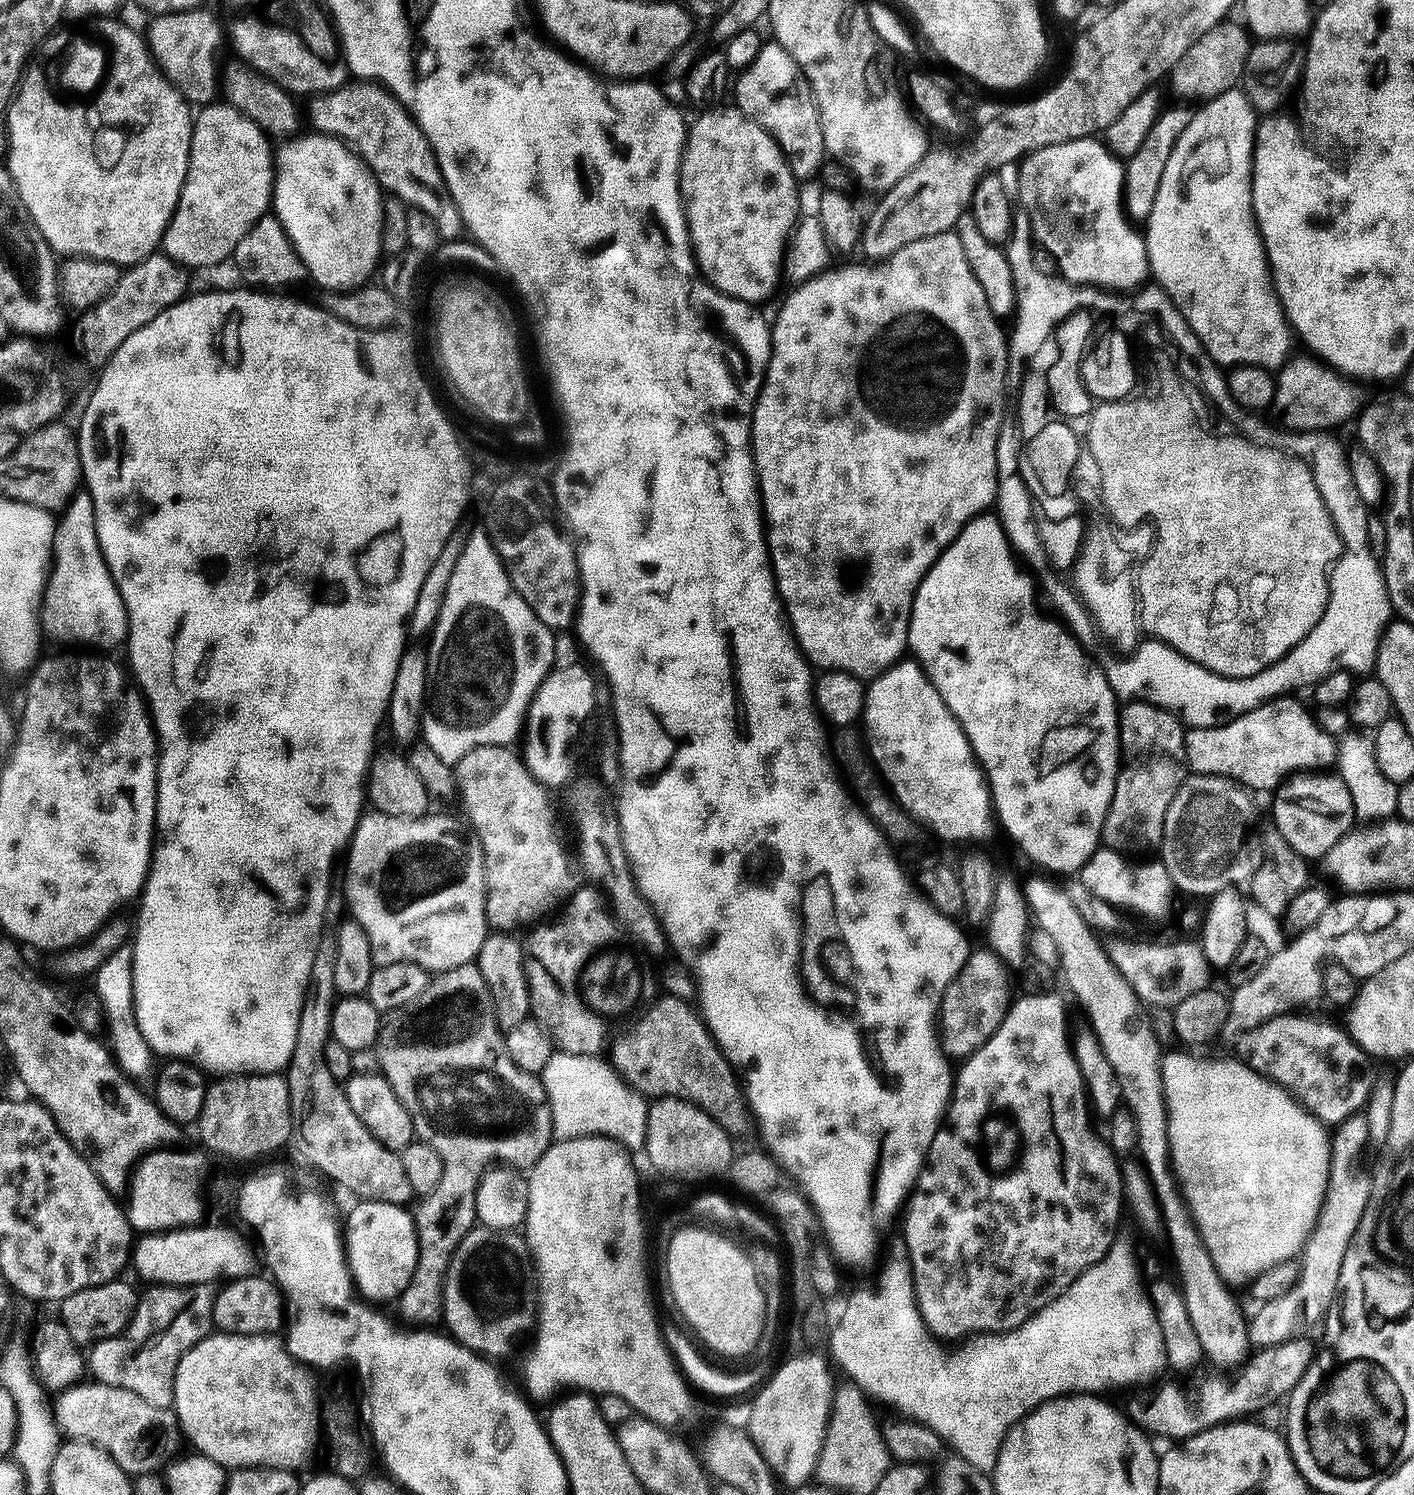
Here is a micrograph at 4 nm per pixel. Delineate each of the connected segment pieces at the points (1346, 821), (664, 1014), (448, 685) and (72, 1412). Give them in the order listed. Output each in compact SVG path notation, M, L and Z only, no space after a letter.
M1304 770L1293 774L1275 789L1272 820L1280 831L1279 839L1289 844L1309 862L1319 861L1344 835L1351 832L1358 817L1350 790L1339 775L1327 776L1324 770Z
M664 994L661 997L613 1042L612 1067L629 1088L641 1096L690 1102L713 1116L729 1136L739 1138L748 1124L750 1128L750 1113L737 1073L716 1047L696 1008L677 996Z
M487 531L471 533L468 536L466 546L462 550L462 558L458 558L458 566L454 570L454 574L450 574L450 582L448 589L444 595L442 602L442 610L440 617L436 620L436 627L430 633L430 641L427 645L428 661L426 669L428 669L427 678L423 681L424 689L424 707L422 709L422 740L423 743L430 745L434 750L434 754L438 754L438 758L442 758L449 766L455 765L470 750L474 750L478 746L486 746L487 744L503 744L511 745L512 739L519 737L522 732L522 725L528 714L528 704L532 701L532 695L538 690L540 683L548 677L548 673L552 671L556 660L556 640L553 629L547 628L542 621L534 614L534 610L530 610L527 602L512 589L512 583L508 577L508 571L504 569L504 564L500 560L500 556L496 553L496 547L493 546L492 540Z
M88 1383L66 1388L55 1397L56 1425L65 1437L97 1444L132 1478L147 1472L159 1473L165 1465L177 1459L182 1433L172 1408L150 1406L146 1398L138 1398L138 1394L125 1388Z

